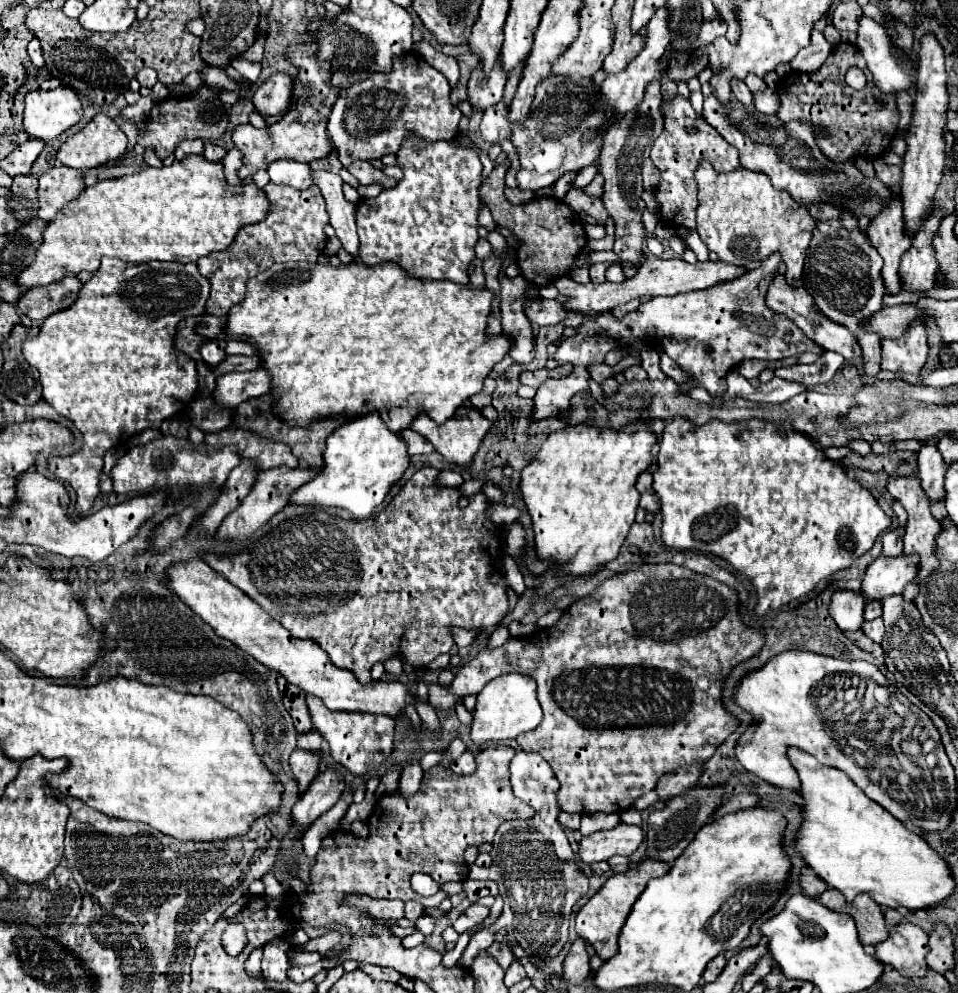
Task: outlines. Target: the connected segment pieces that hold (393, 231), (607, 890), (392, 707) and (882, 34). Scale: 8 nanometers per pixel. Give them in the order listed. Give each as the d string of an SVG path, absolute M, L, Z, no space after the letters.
M407 135L397 151L401 161L403 179L393 187L381 191L377 197L361 199L357 203L357 231L359 231L359 255L367 267L395 261L407 275L423 281L453 281L457 285L469 285L469 265L475 259L477 235L477 209L479 209L479 185L481 185L481 161L473 147L465 147L459 141L427 141L419 135Z
M645 859L639 865L631 867L625 873L615 873L613 877L609 877L605 881L605 885L579 909L577 917L575 917L575 931L581 939L585 939L587 943L591 943L597 951L597 955L605 961L611 955L617 953L617 935L625 923L625 917L629 915L631 905L635 903L635 899L641 895L641 891L645 889L647 881L651 877L663 877L669 871L667 863L661 861L653 861L653 859Z
M203 559L175 565L167 571L167 577L167 587L177 593L179 599L197 615L201 615L219 637L239 645L259 663L281 673L291 685L297 685L307 695L319 697L327 709L399 717L405 713L405 707L419 703L419 697L413 695L401 681L369 681L363 685L359 679L355 679L353 671L333 665L329 655L325 655L325 651L317 647L313 639L295 639L289 631L285 631L285 627L281 627L281 623L277 623L271 615L265 615L259 603L253 603L249 595L225 581L223 575L211 569Z
M861 17L859 19L859 29L857 29L857 47L861 51L861 55L867 61L867 69L873 75L875 87L883 93L899 93L899 91L909 91L915 83L915 69L909 63L909 59L905 59L903 51L899 47L895 47L887 35L887 31L875 23L869 17Z

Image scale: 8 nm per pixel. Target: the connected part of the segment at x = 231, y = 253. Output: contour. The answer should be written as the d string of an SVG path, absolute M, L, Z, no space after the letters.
M267 183L263 191L269 199L267 217L261 223L241 227L237 239L225 251L215 251L213 255L197 261L201 275L205 275L205 279L209 279L211 283L211 295L207 299L209 315L227 315L227 311L243 297L249 277L269 269L273 263L305 259L309 263L317 263L327 245L327 235L323 229L325 225L329 225L329 213L317 186L312 185L305 191L297 191L287 185Z

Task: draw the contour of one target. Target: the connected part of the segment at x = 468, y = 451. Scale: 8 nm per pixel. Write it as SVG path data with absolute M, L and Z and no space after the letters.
M469 403L463 405L463 407L459 407L457 413L453 415L453 419L445 421L443 425L433 423L427 415L417 415L415 421L413 421L413 425L411 425L413 431L421 433L423 437L427 437L427 439L433 443L433 447L437 449L437 453L441 453L441 457L443 457L447 463L453 463L453 465L459 465L459 467L469 467L469 465L471 465L475 453L479 451L479 447L481 447L481 443L483 443L483 439L485 439L485 435L489 433L491 427L493 427L493 423L487 421L487 419L479 413L479 409L475 409L475 407L469 405Z

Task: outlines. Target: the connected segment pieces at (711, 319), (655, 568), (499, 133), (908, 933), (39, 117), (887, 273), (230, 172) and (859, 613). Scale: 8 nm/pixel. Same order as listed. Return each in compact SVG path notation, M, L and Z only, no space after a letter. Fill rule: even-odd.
M773 253L769 255L761 267L747 271L745 275L727 281L727 283L719 283L715 287L709 289L701 289L701 291L691 291L689 295L675 295L675 297L653 297L647 303L643 303L635 313L625 315L623 319L617 319L613 313L601 313L595 319L585 319L583 325L577 327L577 333L563 339L553 355L553 359L557 361L557 365L565 365L565 363L573 363L573 365L599 365L605 363L605 355L609 351L613 351L615 347L637 347L637 345L649 345L653 349L663 349L681 369L685 369L685 375L689 379L689 387L703 387L709 391L709 395L723 395L725 387L725 375L739 365L745 359L765 359L765 361L773 361L773 359L783 359L789 355L799 355L805 351L811 353L823 353L823 349L813 343L807 335L803 335L803 331L789 321L785 315L773 313L771 309L767 309L763 305L765 299L765 291L777 271L779 265L779 255Z
M647 563L635 571L617 573L611 579L603 581L593 593L577 599L569 607L569 611L563 611L563 615L559 617L559 621L553 627L539 629L537 635L509 637L501 647L485 647L483 651L479 651L477 657L471 659L471 663L457 669L455 679L451 681L449 687L443 687L439 683L429 683L427 703L437 711L451 711L463 697L479 693L487 685L487 681L491 681L499 675L505 675L511 671L521 671L525 675L531 675L539 687L539 703L543 709L543 721L533 731L529 731L529 735L517 737L519 747L527 753L531 753L531 751L541 753L543 759L551 765L555 779L561 783L561 787L557 791L557 803L563 811L581 813L581 815L585 815L585 813L623 813L633 805L633 801L639 795L651 791L663 773L669 773L677 767L687 767L693 763L705 763L715 753L717 745L723 743L725 737L737 727L737 719L727 715L727 711L723 709L723 705L719 701L721 699L721 679L731 671L733 665L757 655L761 649L761 643L763 643L761 633L757 633L741 623L741 619L737 615L737 595L733 589L729 589L727 585L719 583L713 577L699 575L683 565Z
M515 69L513 73L509 73L501 103L497 103L495 107L489 107L483 113L483 119L481 119L481 125L479 125L483 139L487 139L489 143L495 143L495 145L501 145L501 149L507 153L511 167L509 167L505 181L507 181L509 187L517 185L515 173L519 171L519 161L517 161L517 151L511 143L511 123L509 123L507 115L509 115L509 103L513 101L513 95L517 91L519 81L521 81L521 69Z
M899 923L893 927L893 933L887 941L875 947L877 959L893 965L903 977L923 977L927 971L925 955L929 951L927 933L913 923ZM893 933L899 933L899 937L903 937L903 943L897 941Z
M69 87L53 91L31 91L25 95L23 127L33 139L51 141L73 127L83 115L77 93Z
M893 193L891 201L887 201L877 217L873 217L867 237L871 245L879 251L883 257L883 283L891 295L901 291L899 283L899 261L901 255L911 247L911 239L903 233L903 213L901 213L901 197Z
M233 147L231 151L227 151L227 155L223 157L221 163L223 163L223 167L225 167L227 183L229 183L229 185L237 185L237 183L241 183L239 177L237 177L237 171L239 171L239 167L241 167L241 151Z
M837 591L831 599L829 605L829 615L837 623L837 627L847 633L847 631L857 631L861 629L863 619L863 609L865 609L865 599L863 595L853 593L853 591Z

